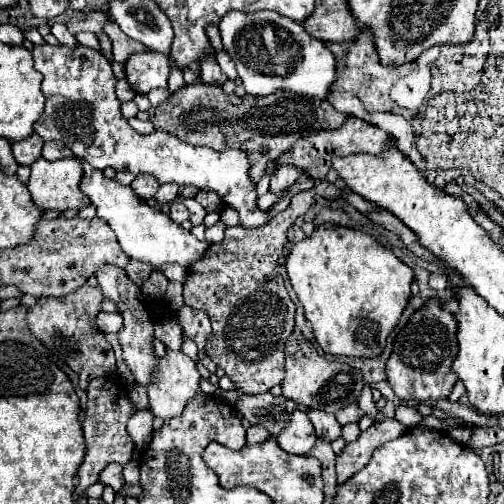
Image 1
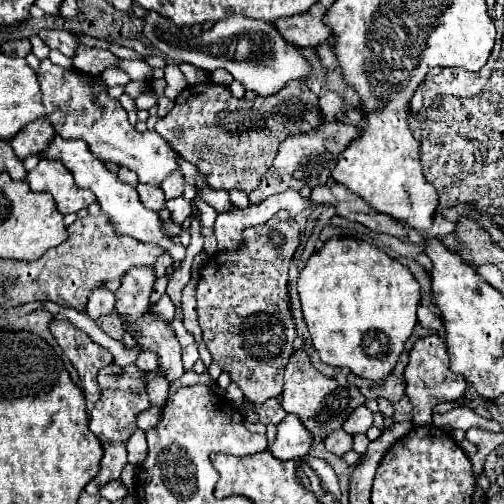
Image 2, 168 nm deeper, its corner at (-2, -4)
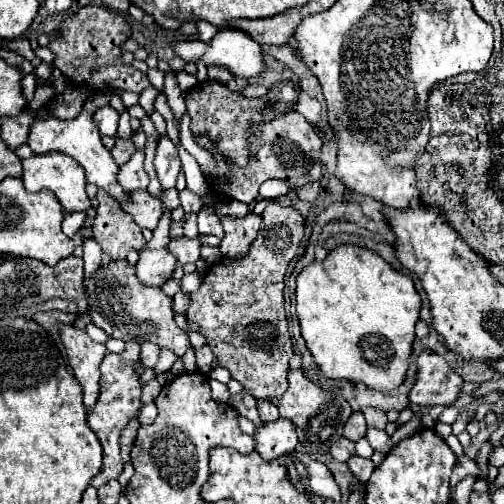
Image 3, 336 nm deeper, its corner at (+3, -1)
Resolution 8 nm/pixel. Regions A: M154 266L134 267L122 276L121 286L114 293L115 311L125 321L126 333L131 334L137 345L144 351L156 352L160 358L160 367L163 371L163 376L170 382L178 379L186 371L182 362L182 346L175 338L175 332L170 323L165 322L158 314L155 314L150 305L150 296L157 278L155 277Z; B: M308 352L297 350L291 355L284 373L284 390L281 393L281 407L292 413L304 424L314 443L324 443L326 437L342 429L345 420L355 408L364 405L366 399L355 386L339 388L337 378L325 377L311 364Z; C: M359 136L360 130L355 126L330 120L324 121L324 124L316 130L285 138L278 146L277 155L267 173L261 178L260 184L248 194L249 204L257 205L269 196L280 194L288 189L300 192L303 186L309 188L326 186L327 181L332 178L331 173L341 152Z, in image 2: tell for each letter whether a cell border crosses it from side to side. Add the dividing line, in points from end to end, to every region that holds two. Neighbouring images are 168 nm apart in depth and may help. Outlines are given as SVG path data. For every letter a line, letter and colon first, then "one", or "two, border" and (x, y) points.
A: two, border (150, 308), (138, 318), (129, 319), (126, 322)
B: one
C: one

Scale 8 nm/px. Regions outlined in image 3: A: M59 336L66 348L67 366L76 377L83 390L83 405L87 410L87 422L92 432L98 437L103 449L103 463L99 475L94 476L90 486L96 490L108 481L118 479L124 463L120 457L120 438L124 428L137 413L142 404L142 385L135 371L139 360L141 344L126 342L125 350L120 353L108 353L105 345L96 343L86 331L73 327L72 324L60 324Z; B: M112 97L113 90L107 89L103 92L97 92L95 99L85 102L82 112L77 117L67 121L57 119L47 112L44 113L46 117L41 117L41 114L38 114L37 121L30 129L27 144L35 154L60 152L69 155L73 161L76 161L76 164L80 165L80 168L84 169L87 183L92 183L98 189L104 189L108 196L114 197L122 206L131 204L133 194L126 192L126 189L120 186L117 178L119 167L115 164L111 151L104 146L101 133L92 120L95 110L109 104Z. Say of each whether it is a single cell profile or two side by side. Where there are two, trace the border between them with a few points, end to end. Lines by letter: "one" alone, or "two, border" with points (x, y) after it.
A: two, border (107, 352), (101, 358), (98, 366), (100, 372), (98, 396), (88, 412)
B: one

